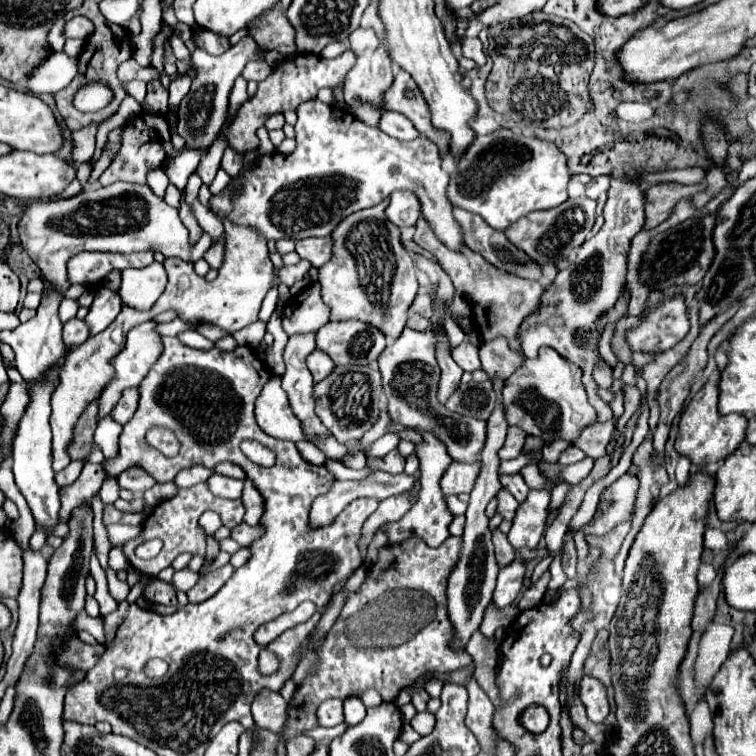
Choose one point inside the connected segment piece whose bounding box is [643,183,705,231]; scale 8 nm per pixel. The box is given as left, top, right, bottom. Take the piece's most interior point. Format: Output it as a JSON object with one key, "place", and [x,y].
{"place":[660,199]}

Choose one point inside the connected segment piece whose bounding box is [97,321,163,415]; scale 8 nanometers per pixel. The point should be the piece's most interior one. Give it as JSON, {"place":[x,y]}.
{"place":[144,346]}

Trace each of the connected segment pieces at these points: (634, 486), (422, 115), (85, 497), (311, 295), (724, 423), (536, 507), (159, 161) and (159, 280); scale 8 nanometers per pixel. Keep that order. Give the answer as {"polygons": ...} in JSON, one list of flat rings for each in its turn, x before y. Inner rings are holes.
{"polygons":[[[623,475,611,487,607,487,607,491,601,497,601,505,599,505,603,509,603,517,595,521,593,525,589,525,585,533,605,535,617,523,631,521,637,489,639,489,639,481,637,477,631,477,631,475]],[[403,69,395,75,391,89,385,93,385,107,409,117,423,137,433,139,433,143,439,145,443,157,449,153,449,143,445,143,445,135,437,135,437,131,433,131,433,125,429,123,429,111,425,107,425,99,421,99,421,91,417,91,413,79]],[[87,461,79,479,73,485,63,487,63,491,61,491,61,519,67,521,69,513,81,505,91,507,93,497,101,489,101,483,105,481,105,477,107,475,101,465]],[[311,283,301,295,291,297,283,307,283,331,287,335,317,333,329,322,330,309,322,301,319,283]],[[707,381,699,393,691,399,691,403,685,407,681,421,679,421,679,435,675,441,675,449,683,455,687,455,697,467,705,467,713,461,719,461,727,455,731,455,737,445,745,439,745,429,747,429,747,417,729,413,729,415,719,415,717,409,719,401,719,381]],[[531,491,527,501,519,505,517,515,513,519,513,527,509,531,509,543,515,549,521,547,537,549,539,539,547,525,549,503,551,503,549,491]],[[139,115,129,121,129,125,123,129,123,147,121,153,115,157,111,167,103,173,103,185,111,185,115,181,131,181,131,183,145,183,145,175,149,167,161,167,169,157,179,155,181,151,173,151,169,141,169,129,165,117,157,115],[153,127,161,127,161,133,157,133]],[[151,263,143,269,121,271,121,287,117,293,123,299,123,303,137,307,141,311,149,311,163,293,165,283,167,275,161,263]]]}

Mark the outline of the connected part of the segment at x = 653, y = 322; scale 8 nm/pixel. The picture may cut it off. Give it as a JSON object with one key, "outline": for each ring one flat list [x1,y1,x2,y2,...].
{"outline":[[683,297,665,299,647,319,627,333,627,341,633,351,659,353,677,345,689,331,689,321,685,313]]}

